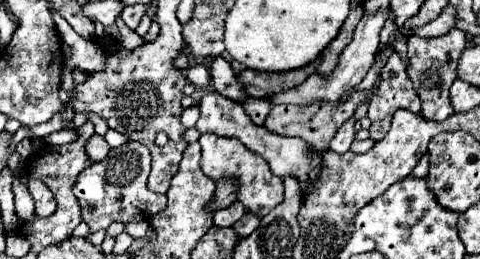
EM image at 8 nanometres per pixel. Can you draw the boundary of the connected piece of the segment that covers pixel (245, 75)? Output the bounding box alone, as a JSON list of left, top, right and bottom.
[237,56,323,98]

